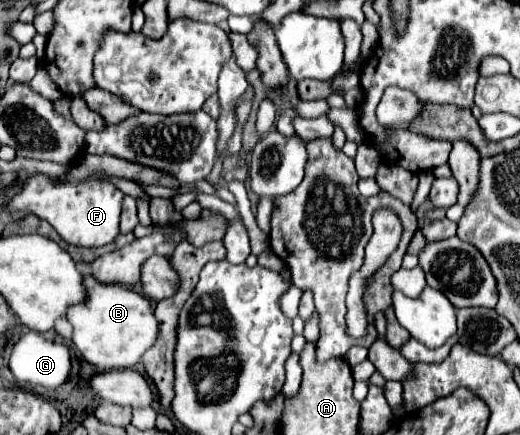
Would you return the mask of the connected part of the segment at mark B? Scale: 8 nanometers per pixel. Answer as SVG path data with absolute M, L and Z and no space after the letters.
M94 276L84 278L84 288L88 292L86 300L72 304L72 310L66 312L66 318L74 328L74 346L82 358L100 372L132 368L156 340L158 320L154 318L150 300L120 284L100 284Z

